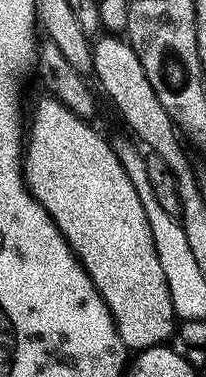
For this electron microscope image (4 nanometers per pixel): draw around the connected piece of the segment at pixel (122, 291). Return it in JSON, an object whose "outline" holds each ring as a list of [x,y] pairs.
{"outline":[[[45,97],[34,107],[34,116],[28,119],[28,134],[24,139],[24,174],[26,188],[44,205],[60,233],[68,241],[79,261],[84,265],[88,277],[96,285],[100,297],[108,305],[114,318],[122,343],[135,352],[148,347],[165,344],[170,334],[176,331],[176,316],[172,297],[169,296],[168,281],[153,244],[152,229],[149,228],[140,197],[129,180],[128,173],[117,157],[112,143],[93,126],[93,122],[80,118],[60,100]]]}

